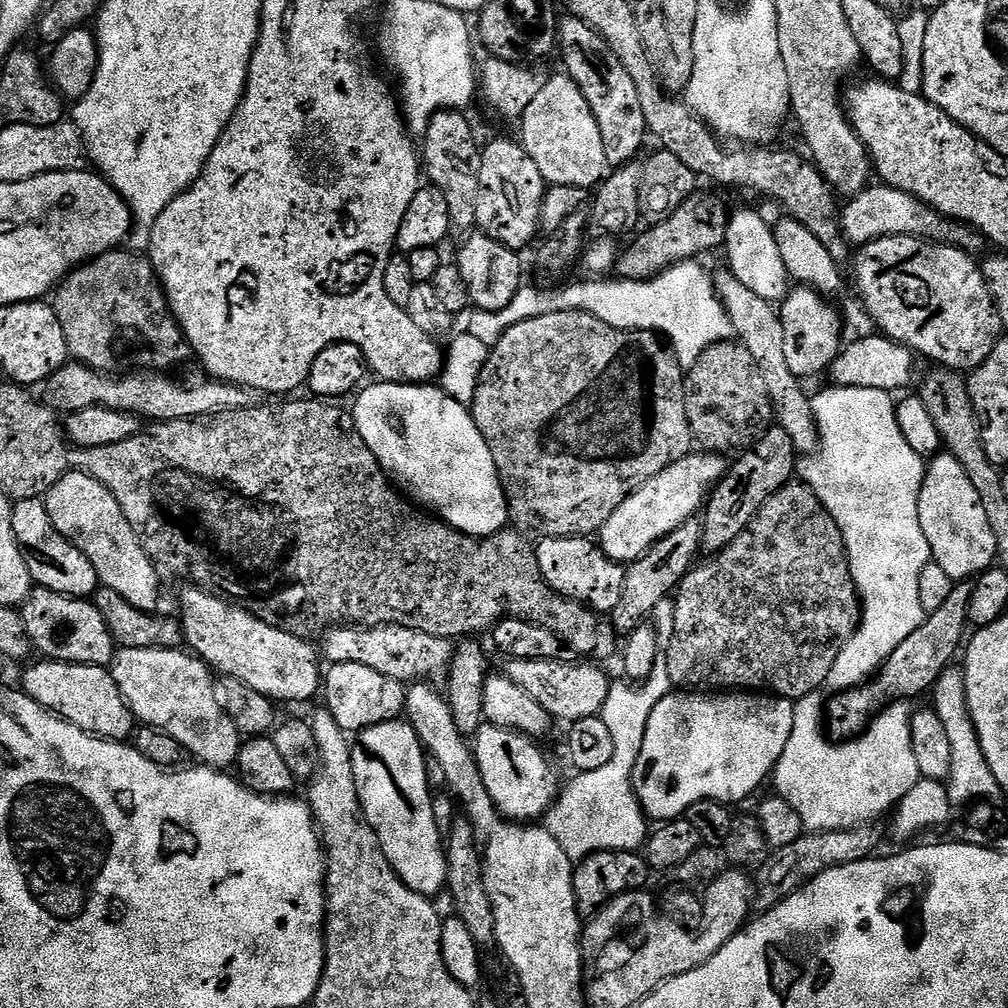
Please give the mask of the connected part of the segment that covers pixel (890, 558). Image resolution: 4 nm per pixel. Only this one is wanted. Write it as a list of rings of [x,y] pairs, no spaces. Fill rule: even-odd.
[[[829,386],[817,396],[813,395],[811,404],[819,432],[819,448],[813,455],[805,455],[799,461],[798,476],[814,490],[834,522],[838,522],[838,530],[842,530],[852,583],[860,593],[862,605],[860,626],[841,646],[828,675],[827,687],[843,690],[865,683],[889,654],[903,640],[910,638],[924,621],[926,613],[922,610],[922,602],[918,602],[918,578],[932,560],[932,551],[918,518],[918,494],[922,490],[926,460],[915,453],[903,437],[896,417],[897,401],[889,393],[858,386]]]

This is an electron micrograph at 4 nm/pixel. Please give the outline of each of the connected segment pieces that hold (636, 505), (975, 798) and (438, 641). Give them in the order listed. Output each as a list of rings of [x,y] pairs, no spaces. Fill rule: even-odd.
[[[701,451],[700,456],[696,455],[683,456],[678,462],[662,470],[662,474],[650,478],[650,482],[630,493],[626,502],[622,502],[622,506],[618,506],[618,510],[614,510],[610,518],[606,518],[598,533],[598,543],[600,549],[615,564],[631,564],[666,534],[693,519],[704,506],[712,489],[720,483],[725,474],[726,460],[723,455],[706,451]]]
[[[952,666],[940,677],[934,689],[934,711],[942,718],[942,726],[946,726],[946,734],[953,747],[953,764],[950,777],[948,797],[953,805],[971,805],[973,802],[992,802],[1001,795],[1001,790],[996,785],[994,774],[990,774],[990,766],[980,749],[978,736],[968,716],[968,707],[964,701],[964,674],[959,667]]]
[[[401,624],[333,626],[323,633],[322,639],[318,652],[329,665],[358,662],[370,666],[370,670],[378,670],[378,674],[386,674],[386,678],[401,682],[436,682],[439,676],[447,677],[454,655],[451,639],[415,632]]]

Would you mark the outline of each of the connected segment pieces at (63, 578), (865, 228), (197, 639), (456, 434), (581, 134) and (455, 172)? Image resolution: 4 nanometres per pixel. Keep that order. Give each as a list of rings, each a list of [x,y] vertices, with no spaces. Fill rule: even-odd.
[[[43,499],[15,501],[12,505],[12,525],[14,538],[22,550],[22,558],[26,558],[33,585],[63,596],[95,597],[98,581],[90,558],[86,558],[78,546],[54,530],[54,522],[50,522],[50,514],[46,514]]]
[[[868,186],[847,201],[839,213],[840,230],[845,240],[852,246],[863,246],[883,236],[918,236],[921,240],[943,242],[964,249],[969,254],[977,254],[986,248],[986,241],[979,231],[959,222],[953,222],[935,212],[929,204],[906,194],[897,188]]]
[[[195,586],[181,594],[178,619],[184,626],[187,647],[220,676],[238,678],[273,702],[308,700],[321,691],[322,660],[305,637],[270,626],[235,603]]]
[[[428,382],[375,383],[369,383],[355,397],[356,408],[353,407],[351,413],[356,420],[358,434],[362,434],[362,442],[370,446],[370,454],[378,458],[389,477],[421,509],[435,514],[445,524],[468,536],[493,536],[496,532],[505,531],[509,523],[508,503],[500,485],[500,475],[494,466],[494,454],[490,454],[490,446],[486,446],[486,438],[482,438],[471,411],[454,398],[450,398],[450,394],[446,394],[443,388]]]
[[[566,74],[559,75],[549,75],[538,98],[526,106],[518,124],[518,136],[549,185],[592,190],[604,179],[608,168],[606,150],[602,150],[602,130],[598,130],[598,122],[590,110],[590,102],[582,98],[582,90]]]
[[[446,108],[436,112],[430,118],[428,128],[424,131],[422,140],[422,164],[426,169],[426,180],[431,187],[442,190],[446,194],[446,206],[450,209],[450,233],[453,237],[463,238],[476,228],[478,218],[478,174],[480,173],[481,141],[476,141],[472,133],[472,124],[464,117],[463,111],[455,108]]]

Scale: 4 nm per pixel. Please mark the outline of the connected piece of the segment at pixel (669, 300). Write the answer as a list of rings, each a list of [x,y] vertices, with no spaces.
[[[687,260],[681,264],[675,264],[657,276],[651,276],[648,280],[621,280],[619,278],[588,278],[592,280],[580,280],[577,284],[568,284],[565,288],[550,288],[546,292],[539,292],[536,288],[521,286],[518,294],[507,304],[503,310],[482,310],[481,308],[469,311],[467,335],[478,338],[488,349],[491,349],[510,330],[510,326],[518,326],[518,322],[530,322],[530,318],[538,318],[542,314],[551,312],[585,312],[602,322],[606,322],[615,328],[638,328],[642,332],[655,332],[666,338],[678,362],[684,369],[694,366],[698,358],[710,346],[721,343],[725,339],[726,317],[724,314],[724,303],[720,295],[716,293],[713,277],[703,268],[703,263],[696,260]]]

